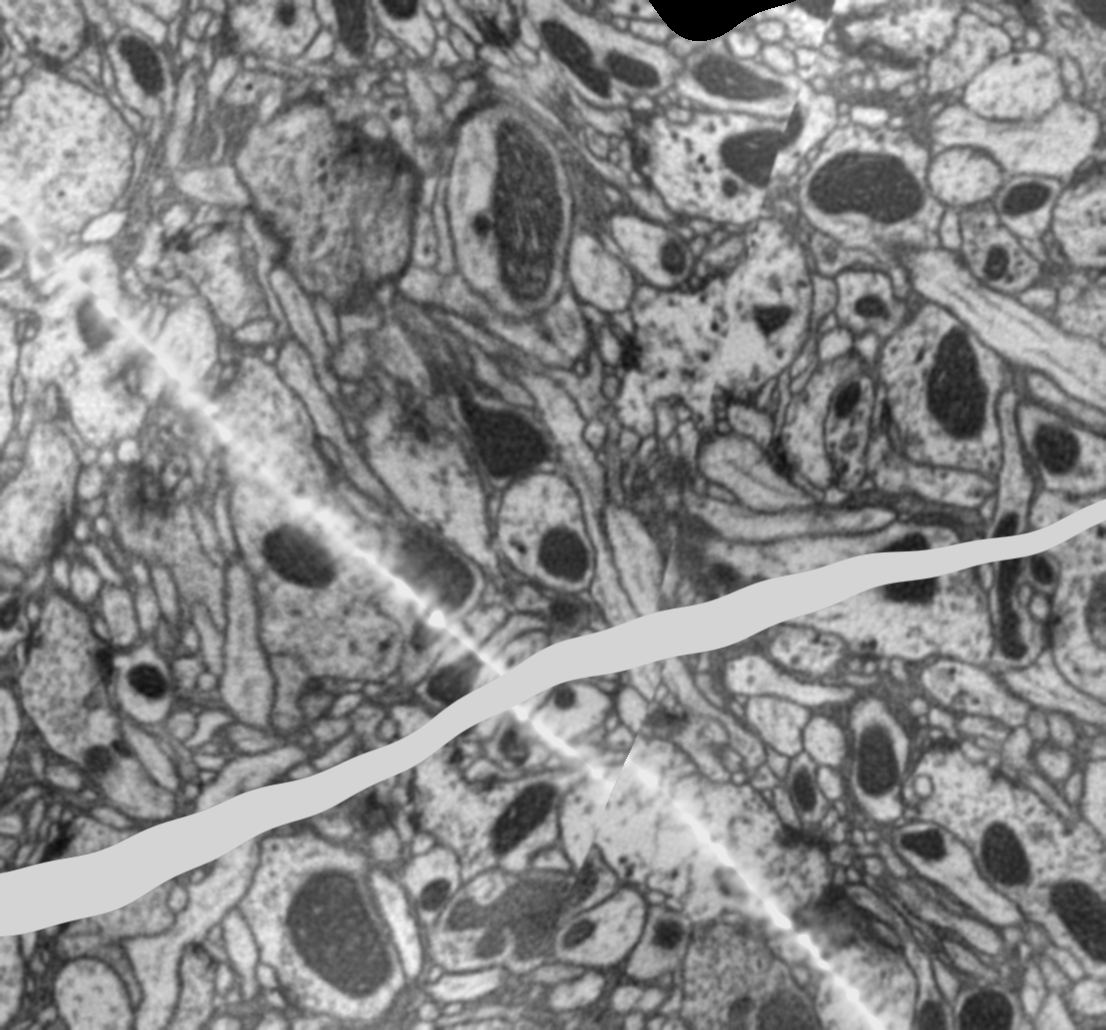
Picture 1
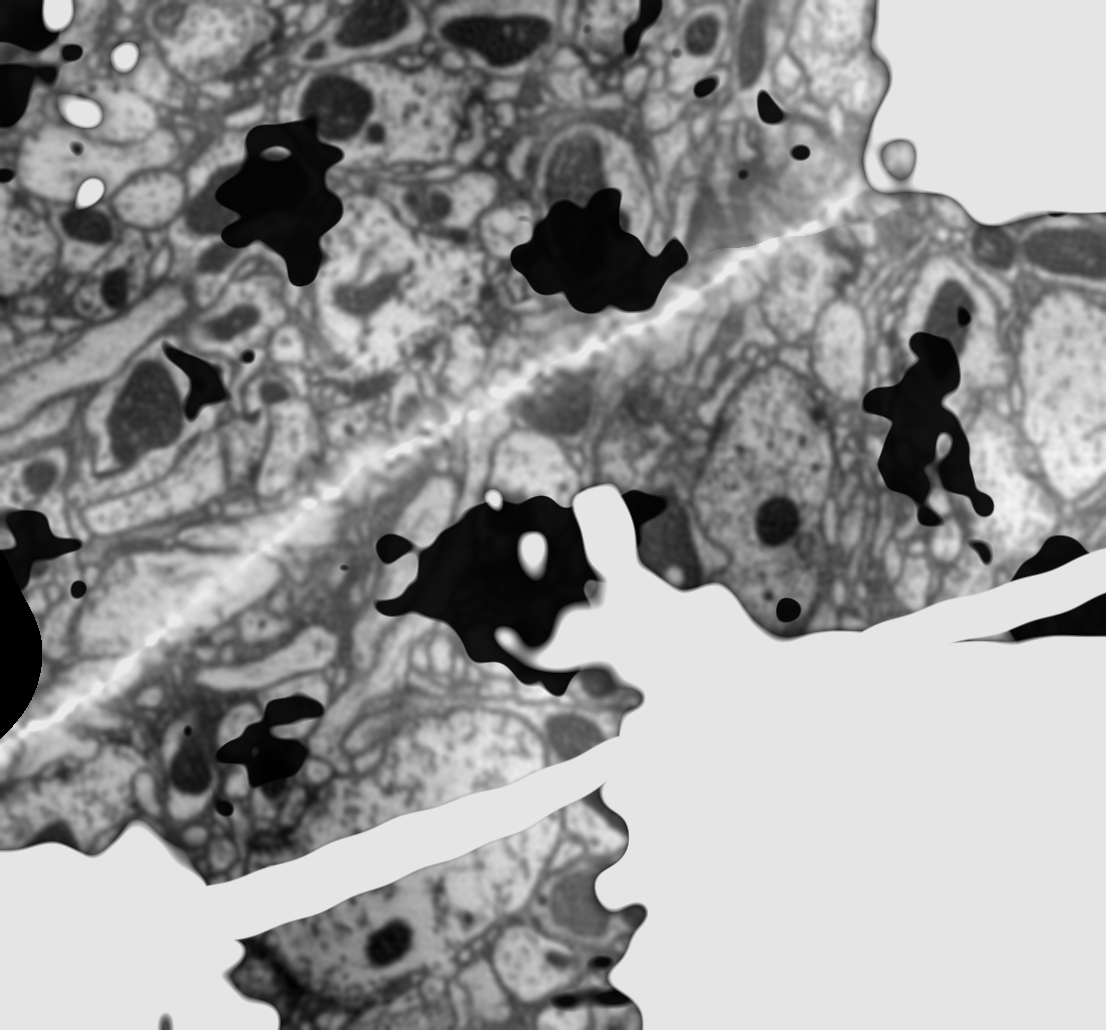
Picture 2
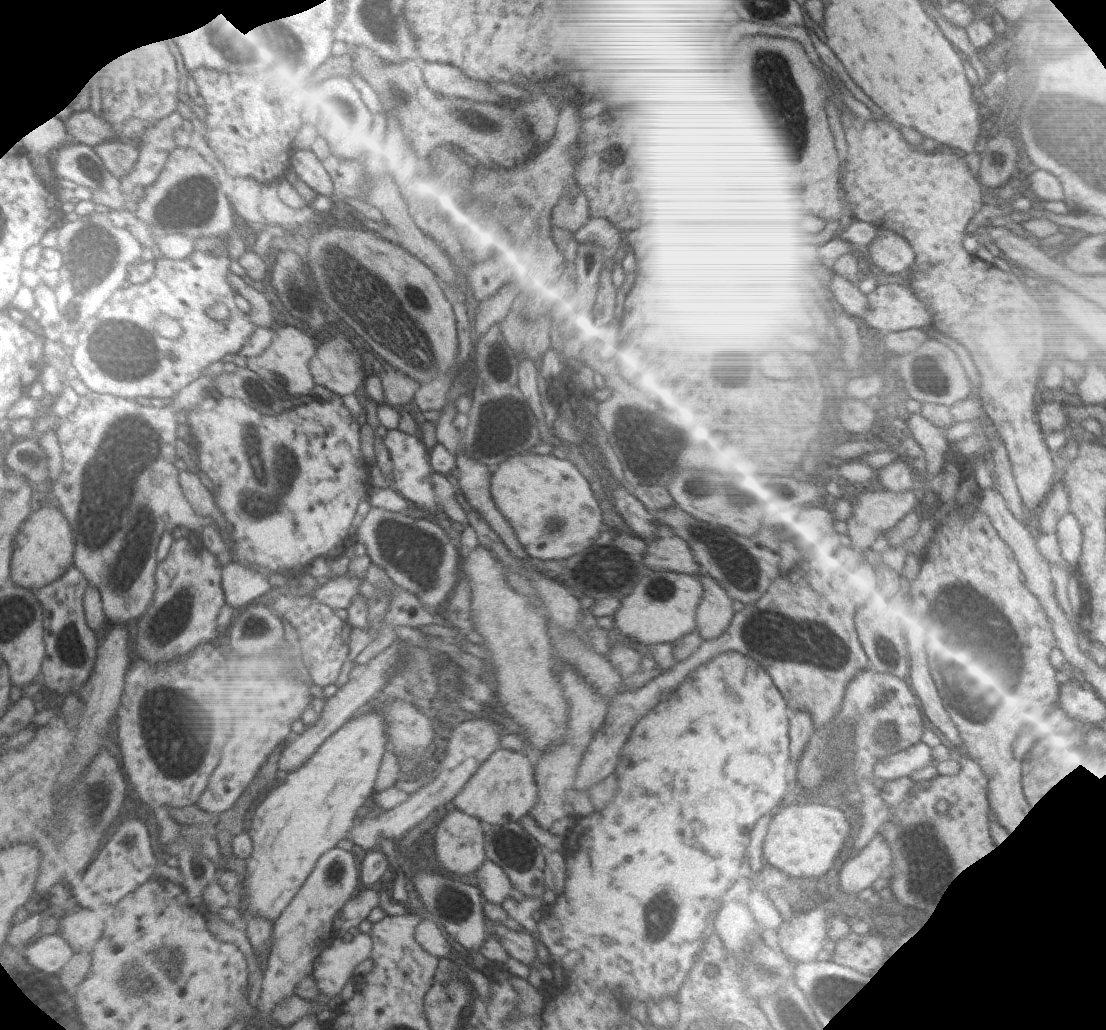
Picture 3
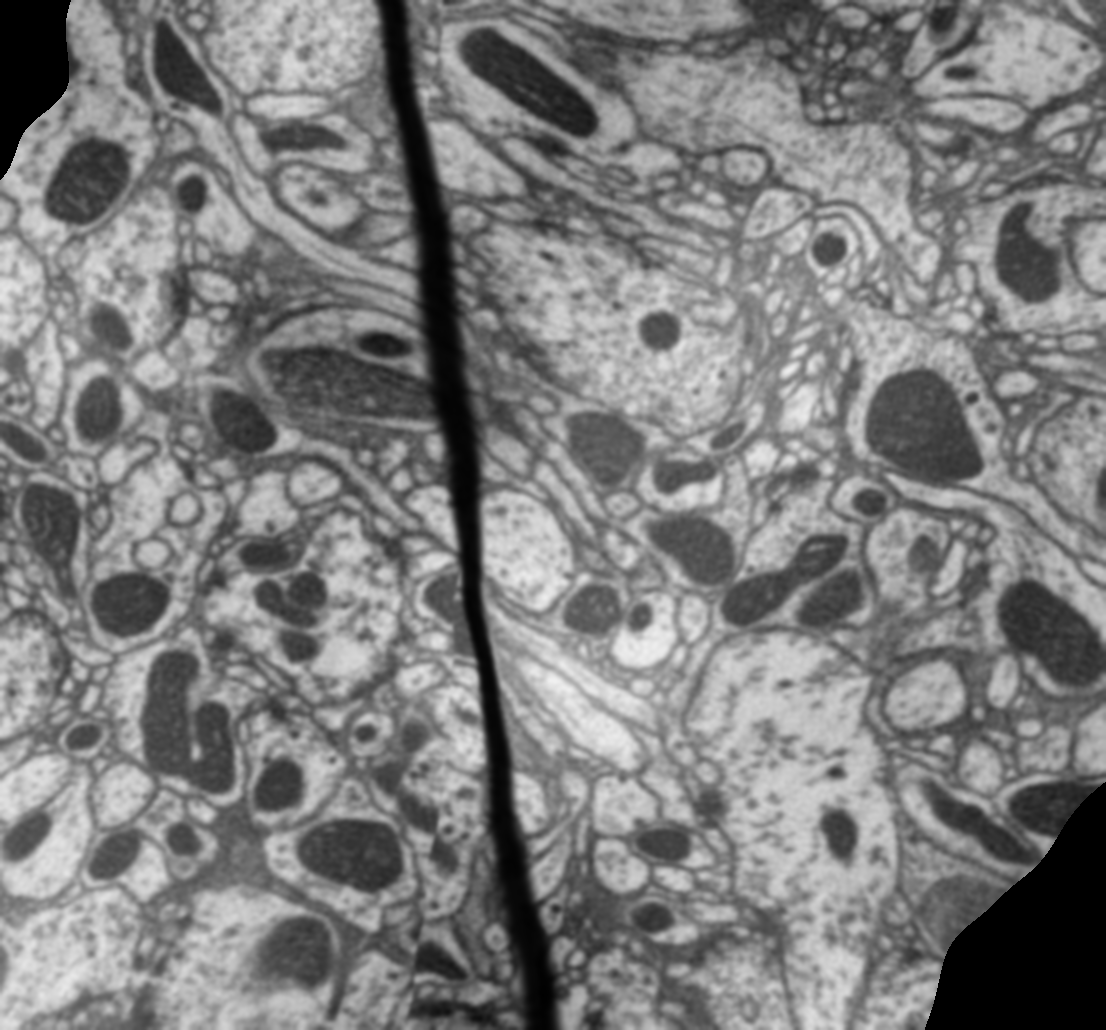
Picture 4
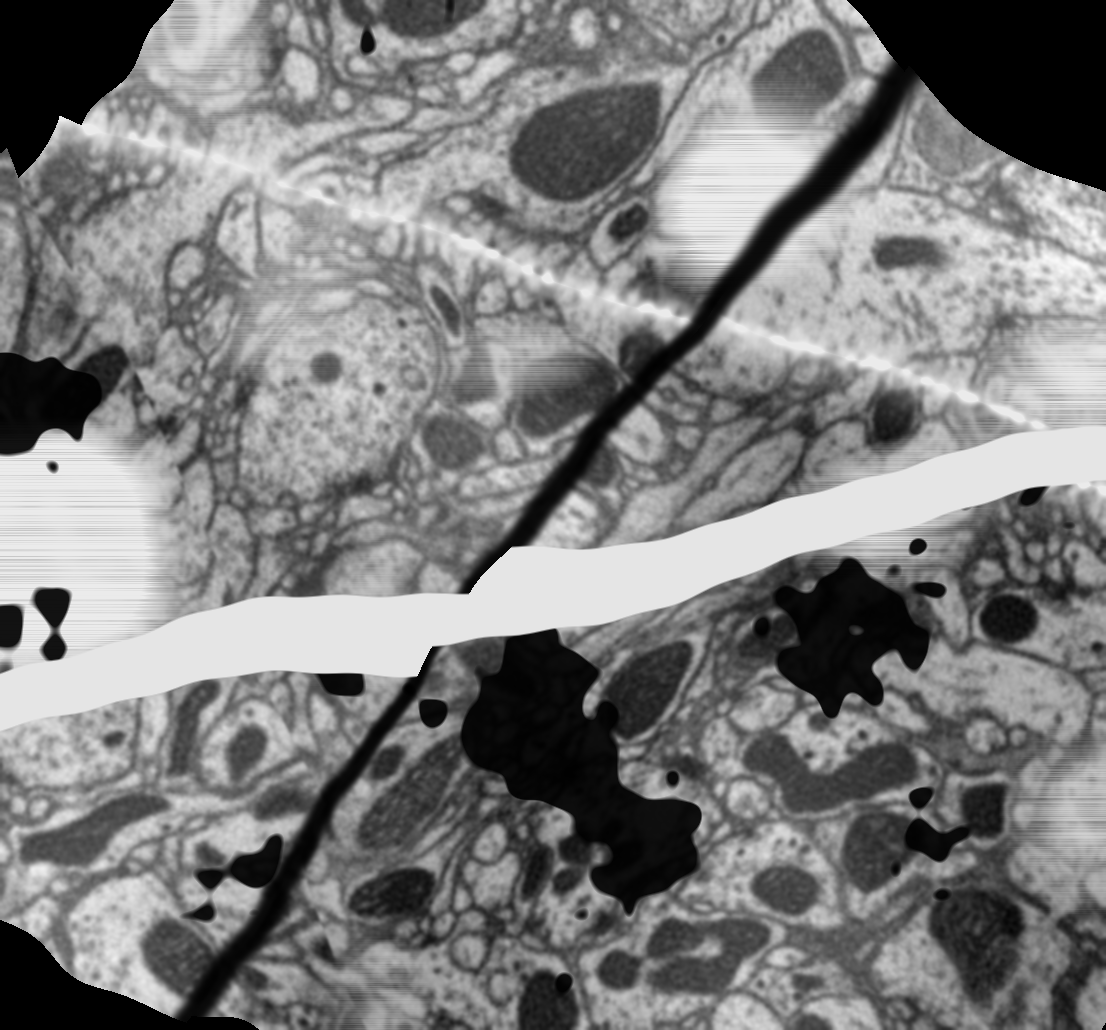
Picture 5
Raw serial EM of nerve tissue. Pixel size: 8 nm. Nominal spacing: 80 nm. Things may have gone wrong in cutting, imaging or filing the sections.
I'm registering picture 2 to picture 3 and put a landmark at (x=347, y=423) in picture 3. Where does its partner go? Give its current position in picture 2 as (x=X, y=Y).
(x=470, y=278)

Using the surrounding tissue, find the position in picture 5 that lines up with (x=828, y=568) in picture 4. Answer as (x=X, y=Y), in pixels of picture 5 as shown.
(x=667, y=288)

